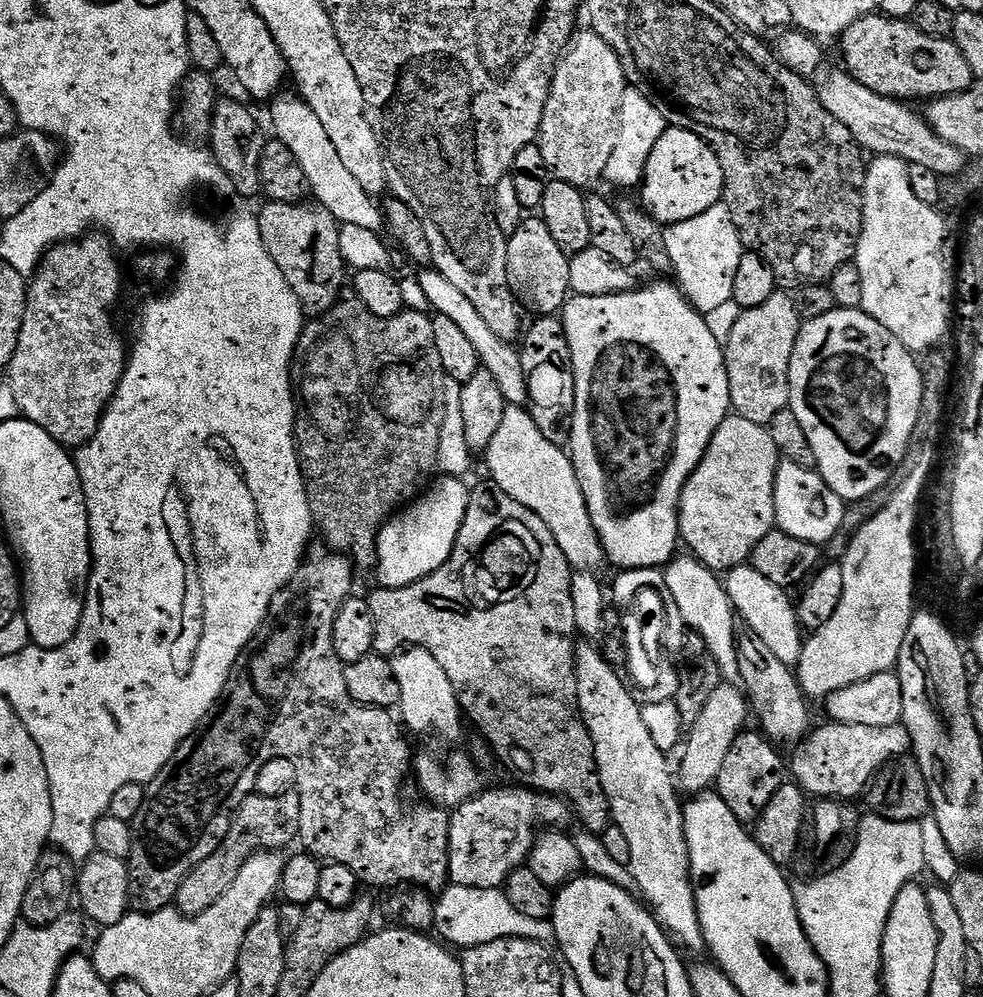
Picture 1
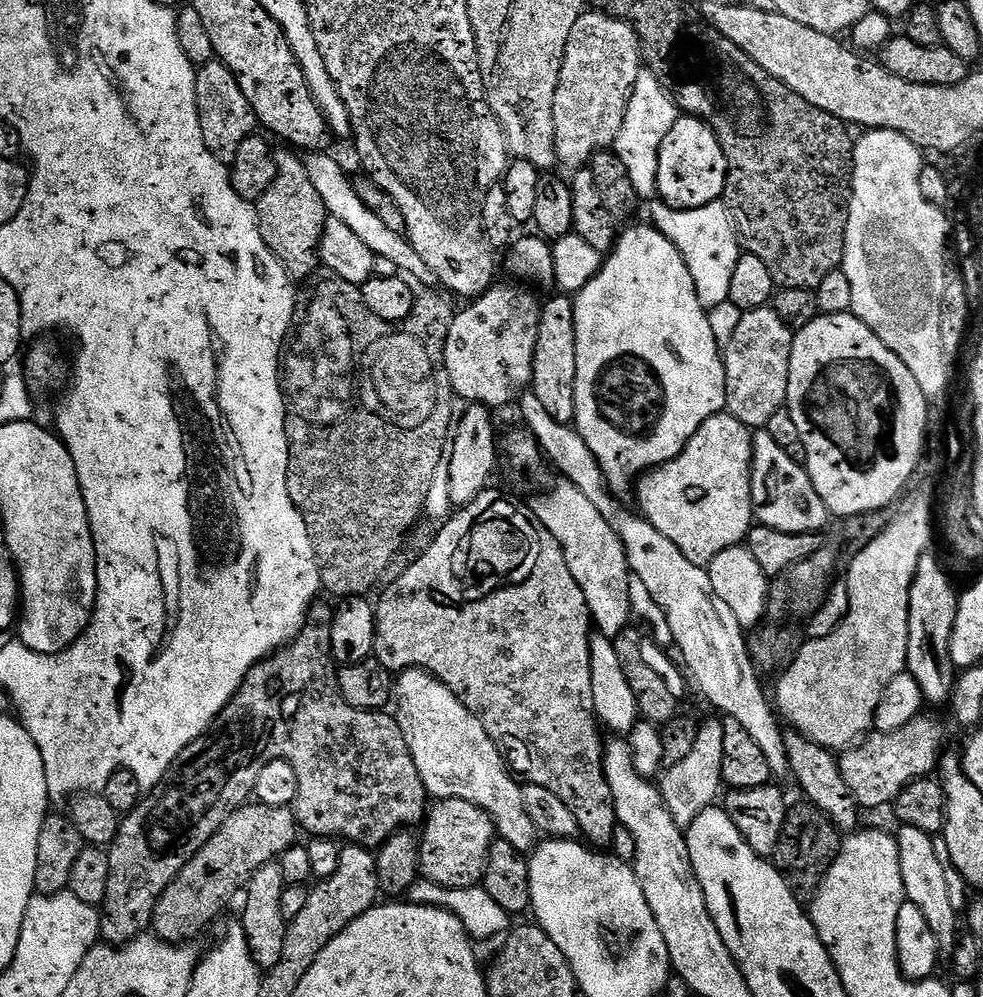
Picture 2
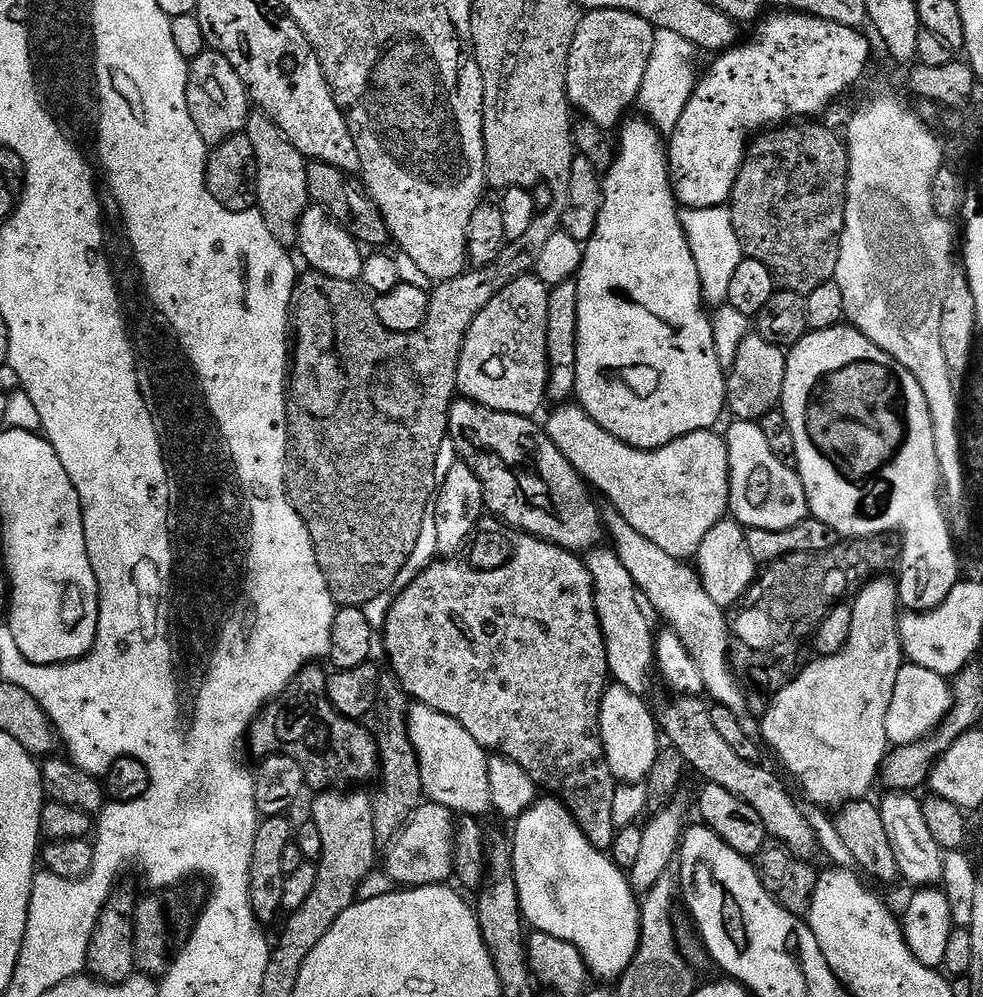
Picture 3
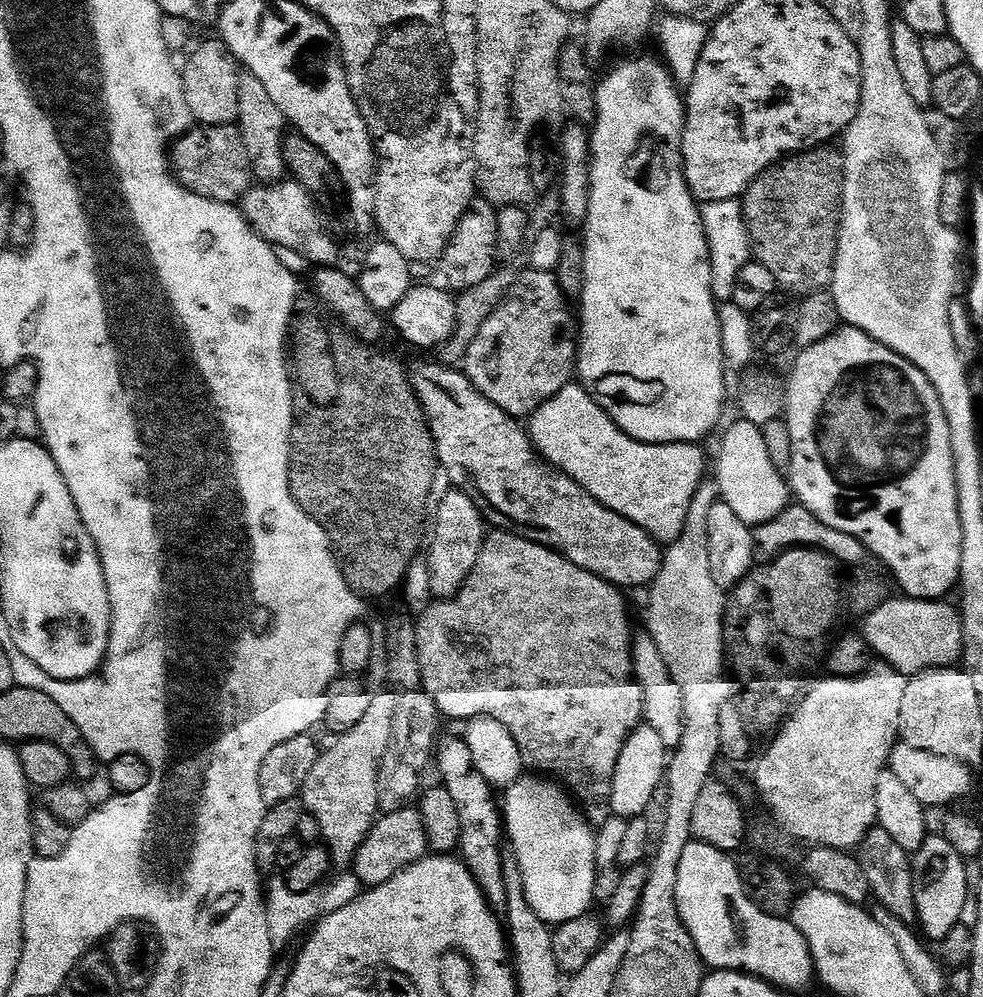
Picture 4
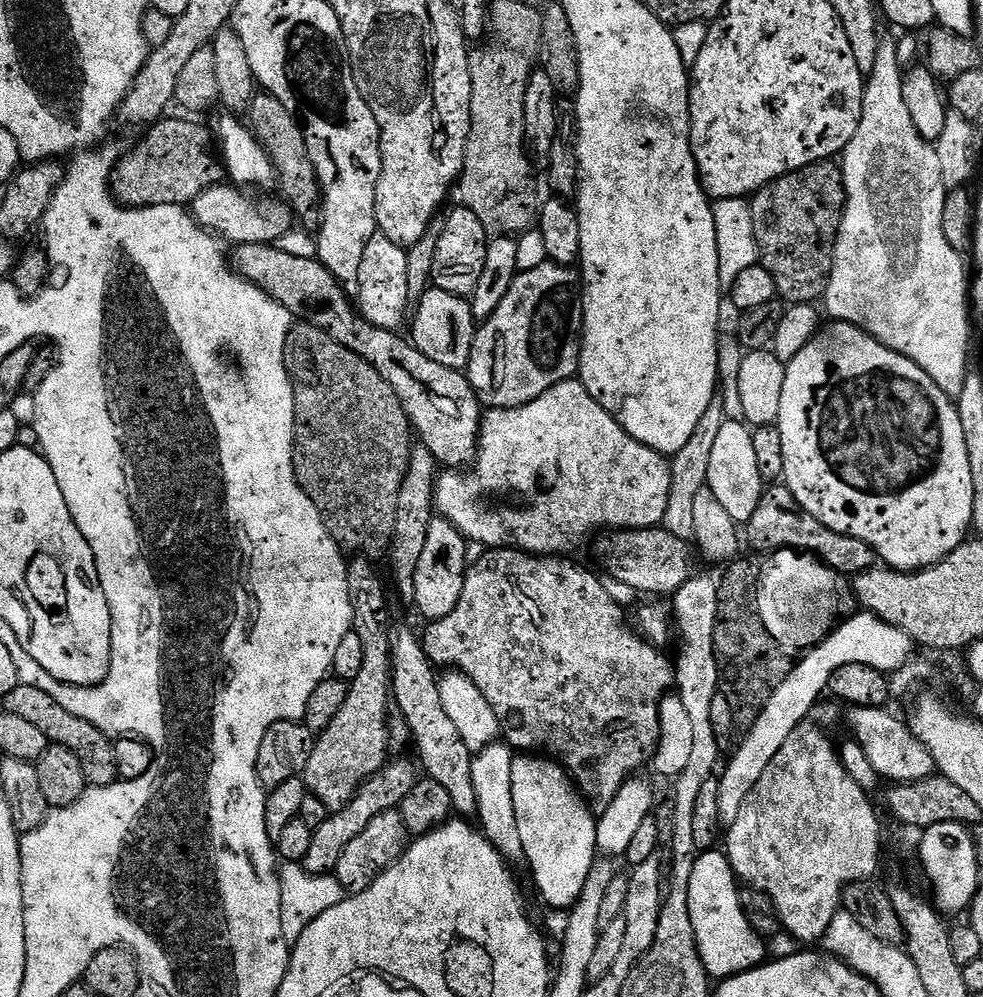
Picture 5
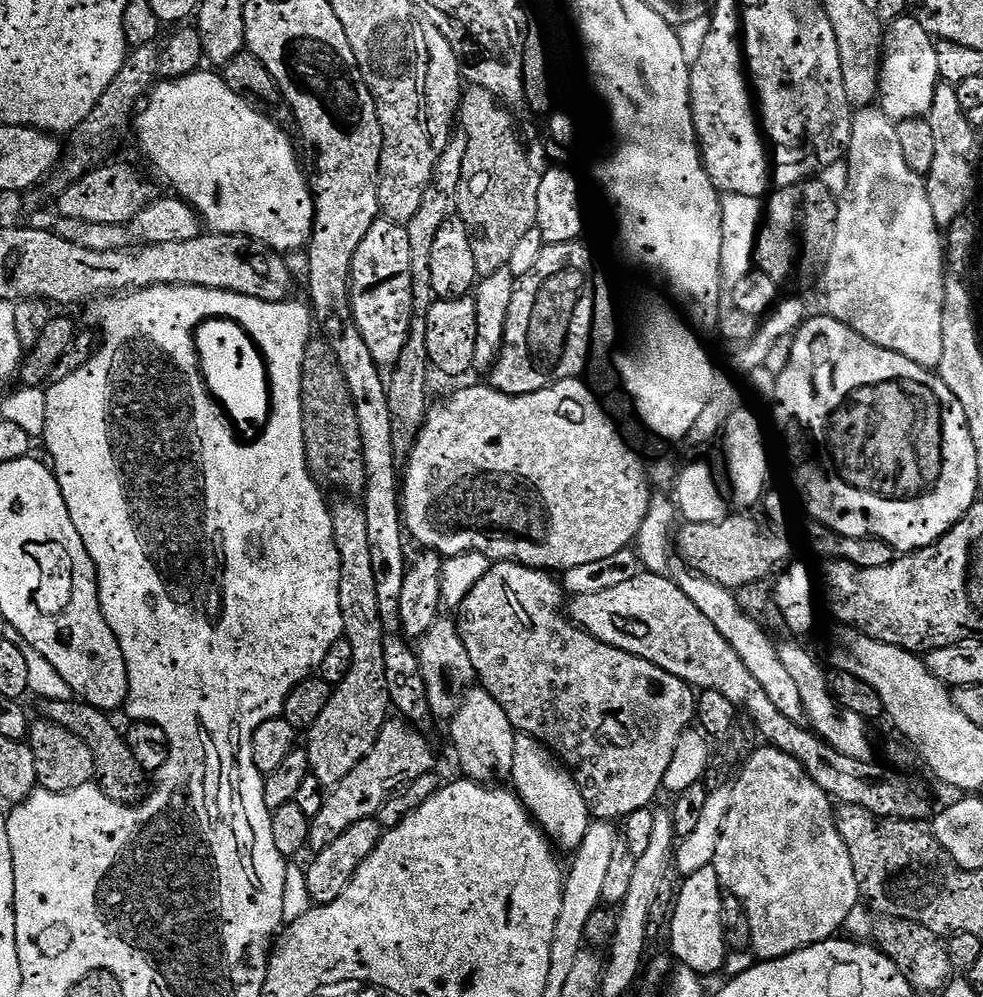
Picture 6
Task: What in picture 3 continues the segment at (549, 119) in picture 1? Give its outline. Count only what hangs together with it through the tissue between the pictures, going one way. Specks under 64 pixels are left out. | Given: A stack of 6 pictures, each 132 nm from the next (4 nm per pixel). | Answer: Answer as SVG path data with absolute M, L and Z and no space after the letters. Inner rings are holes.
M626 10L585 11L581 15L574 46L570 46L566 90L569 104L583 119L609 130L625 119L624 111L639 101L650 50L654 50L655 33L656 29L646 18Z

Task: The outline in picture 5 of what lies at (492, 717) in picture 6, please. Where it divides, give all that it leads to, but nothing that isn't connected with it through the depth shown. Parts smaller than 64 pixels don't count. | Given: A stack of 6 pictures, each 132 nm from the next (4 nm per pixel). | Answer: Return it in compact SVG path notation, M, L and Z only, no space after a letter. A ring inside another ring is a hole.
M507 743L487 744L472 758L474 794L478 794L478 810L475 819L484 837L500 851L509 862L524 860L522 837L518 834L518 814L514 814L514 774L512 773L513 749Z

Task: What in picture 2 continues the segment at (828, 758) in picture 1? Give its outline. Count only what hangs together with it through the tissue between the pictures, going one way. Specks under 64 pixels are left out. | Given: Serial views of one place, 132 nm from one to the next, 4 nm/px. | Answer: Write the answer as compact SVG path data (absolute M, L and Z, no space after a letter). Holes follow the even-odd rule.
M921 714L893 732L873 731L839 757L840 773L861 809L895 805L906 786L931 777L945 751L944 728L932 716Z

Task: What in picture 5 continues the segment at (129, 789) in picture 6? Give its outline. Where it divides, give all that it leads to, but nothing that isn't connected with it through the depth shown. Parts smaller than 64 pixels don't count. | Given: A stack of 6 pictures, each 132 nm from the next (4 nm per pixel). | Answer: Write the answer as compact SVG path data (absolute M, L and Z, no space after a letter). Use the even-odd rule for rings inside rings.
M20 684L10 694L2 697L3 711L15 714L17 718L23 718L26 722L42 730L46 734L49 744L66 746L82 762L82 770L86 774L89 785L93 788L105 788L111 784L116 784L118 777L116 775L116 763L114 762L113 741L104 735L102 730L90 726L90 722L70 714L70 710L58 706L54 698L46 694L37 687Z

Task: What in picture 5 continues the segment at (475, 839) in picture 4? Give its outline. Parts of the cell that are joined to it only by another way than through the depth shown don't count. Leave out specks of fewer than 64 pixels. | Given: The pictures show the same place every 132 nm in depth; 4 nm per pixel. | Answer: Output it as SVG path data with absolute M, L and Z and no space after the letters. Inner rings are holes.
M400 628L391 633L392 637L392 682L390 685L390 696L394 706L406 718L411 743L416 744L415 755L418 757L418 764L426 771L427 779L440 783L450 794L452 811L457 817L475 817L478 810L478 794L474 794L474 778L472 777L472 751L458 738L458 729L454 722L450 722L446 710L442 710L442 694L440 693L440 682L437 669L434 667L431 658L426 654L424 645L419 635L415 636L408 628Z

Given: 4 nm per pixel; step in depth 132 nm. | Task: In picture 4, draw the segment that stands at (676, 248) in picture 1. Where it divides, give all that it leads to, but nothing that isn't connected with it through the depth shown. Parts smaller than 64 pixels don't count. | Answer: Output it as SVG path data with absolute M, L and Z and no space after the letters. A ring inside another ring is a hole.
M740 200L710 202L701 207L700 217L704 223L704 233L710 254L712 297L718 302L725 300L725 304L721 303L717 307L717 314L725 369L732 372L737 364L745 362L746 354L755 353L751 315L742 311L737 304L728 302L734 294L734 282L738 282L738 273L742 271L742 266L746 266L753 259L752 239L748 237L748 223L744 221L744 206Z

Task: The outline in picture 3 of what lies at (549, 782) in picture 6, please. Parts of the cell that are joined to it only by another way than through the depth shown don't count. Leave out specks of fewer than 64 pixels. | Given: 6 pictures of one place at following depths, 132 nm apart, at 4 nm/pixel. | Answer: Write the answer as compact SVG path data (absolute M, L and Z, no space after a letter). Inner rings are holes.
M540 798L530 805L528 811L515 821L516 833L510 836L520 909L524 911L525 921L535 931L554 934L554 938L562 938L578 946L593 977L615 981L630 966L640 945L641 901L633 892L625 869L619 868L607 851L592 845L563 802L556 798L548 799L552 800Z

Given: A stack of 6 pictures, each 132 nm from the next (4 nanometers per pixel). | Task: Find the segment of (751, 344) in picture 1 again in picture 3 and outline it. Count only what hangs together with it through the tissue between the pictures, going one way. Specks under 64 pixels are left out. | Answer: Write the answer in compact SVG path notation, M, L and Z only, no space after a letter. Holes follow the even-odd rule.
M749 334L745 337L726 372L727 411L733 412L736 420L753 422L758 422L765 414L773 411L780 403L780 395L786 382L787 361L785 349L779 348L777 344L766 342L766 338L759 334Z

